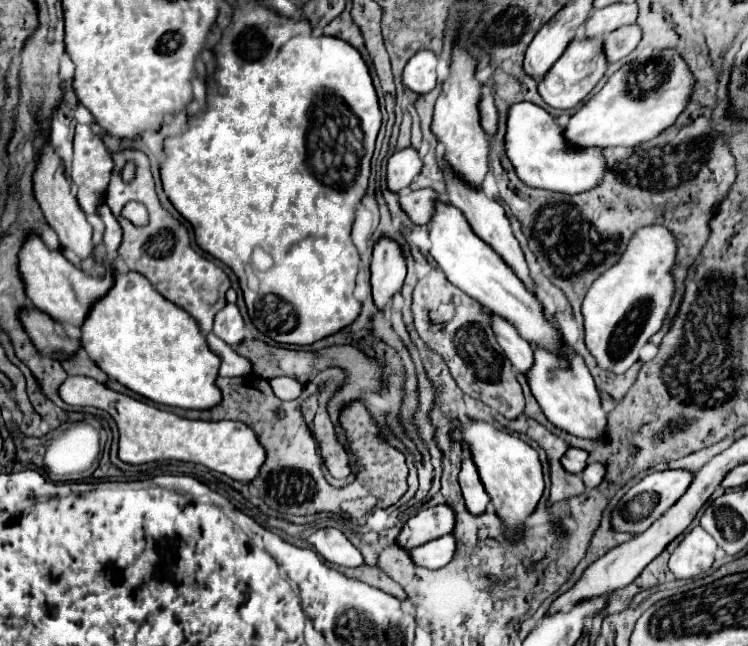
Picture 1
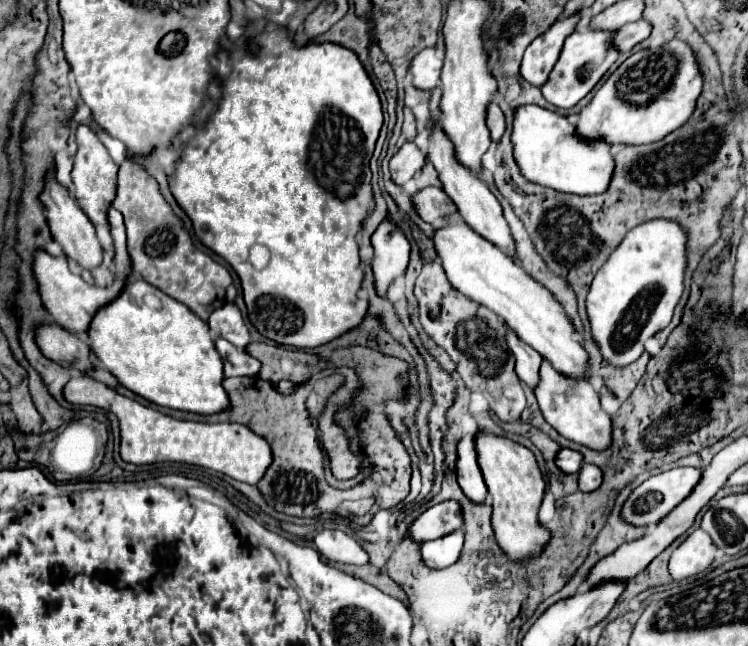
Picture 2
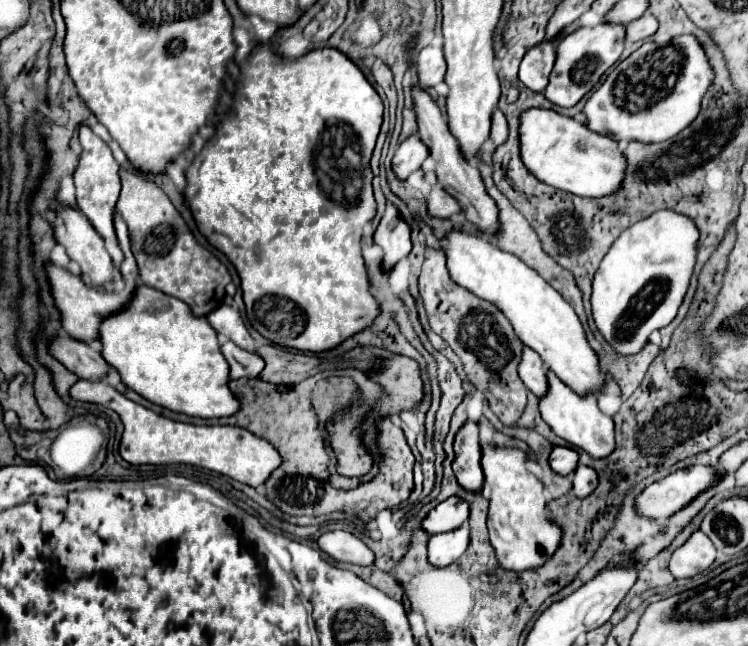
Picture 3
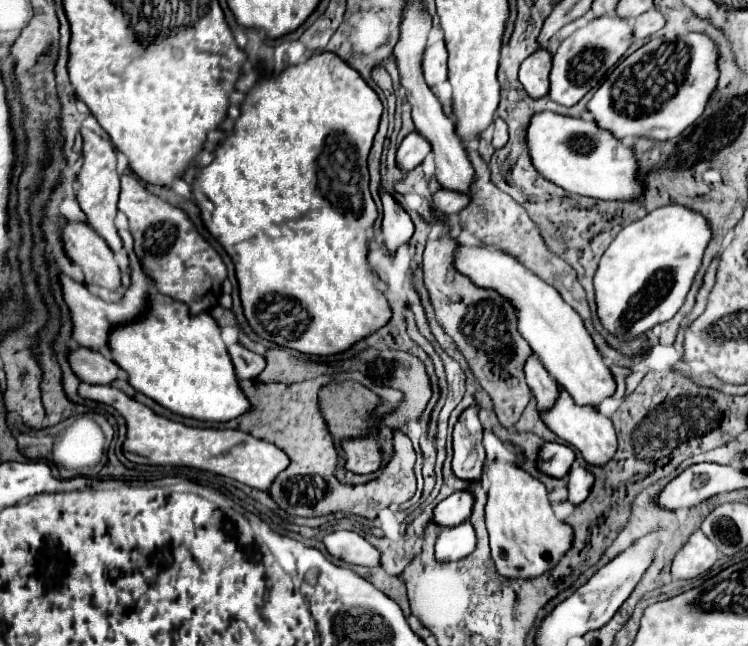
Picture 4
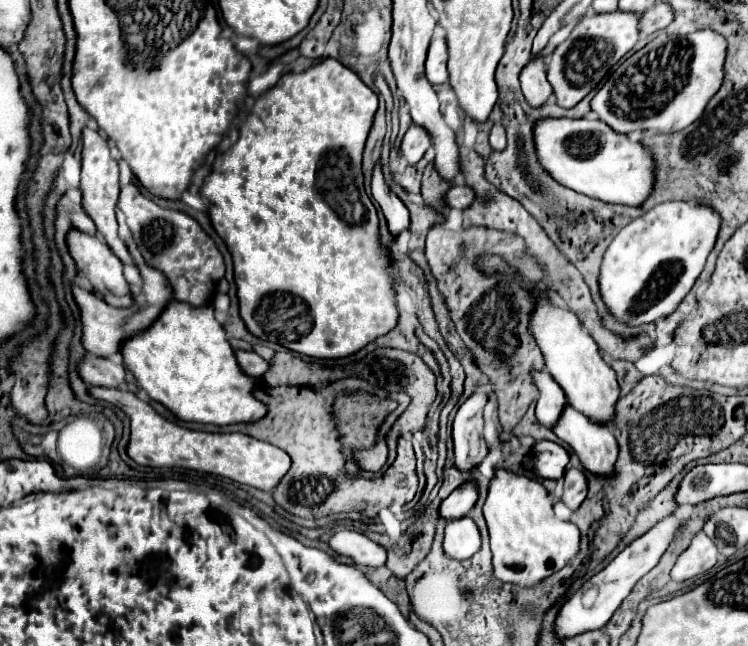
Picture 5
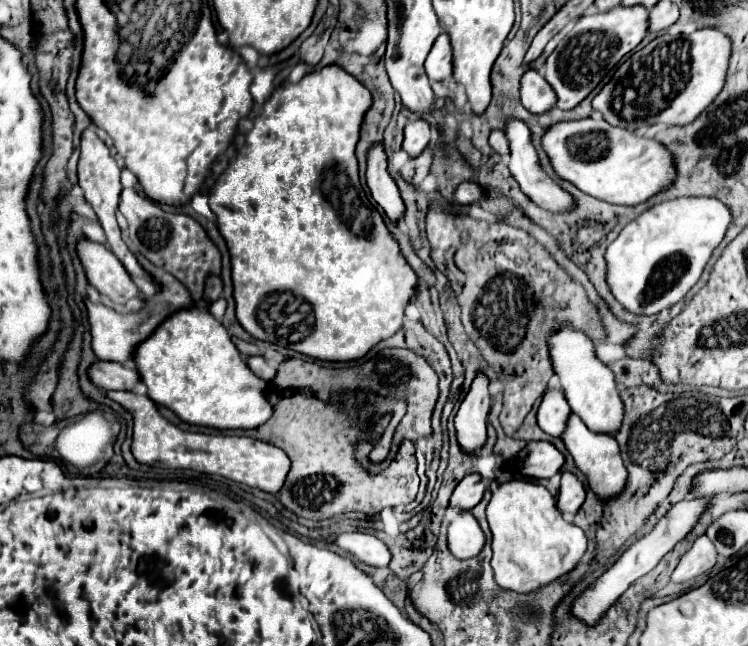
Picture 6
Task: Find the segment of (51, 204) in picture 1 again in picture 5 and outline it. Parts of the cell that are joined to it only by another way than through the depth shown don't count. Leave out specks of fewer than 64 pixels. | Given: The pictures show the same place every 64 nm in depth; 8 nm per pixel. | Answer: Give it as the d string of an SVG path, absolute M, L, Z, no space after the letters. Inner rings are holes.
M80 230L68 234L68 248L76 260L80 272L92 282L96 290L104 296L130 296L130 284L122 274L122 264L116 260L112 250L96 236L90 236Z

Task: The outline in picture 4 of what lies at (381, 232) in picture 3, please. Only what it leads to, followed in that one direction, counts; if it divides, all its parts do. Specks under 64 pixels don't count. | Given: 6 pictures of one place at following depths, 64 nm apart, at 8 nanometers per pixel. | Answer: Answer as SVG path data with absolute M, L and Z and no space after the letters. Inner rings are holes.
M380 188L380 200L384 206L384 220L382 220L382 238L384 244L396 252L396 248L410 240L414 232L414 224L408 216L408 212L384 190Z

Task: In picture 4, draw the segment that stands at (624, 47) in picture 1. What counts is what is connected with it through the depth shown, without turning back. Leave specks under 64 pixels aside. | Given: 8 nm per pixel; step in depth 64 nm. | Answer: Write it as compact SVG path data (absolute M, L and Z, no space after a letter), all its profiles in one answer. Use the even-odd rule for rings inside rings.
M656 8L644 12L642 16L638 16L634 20L634 36L636 38L648 38L662 28L664 28L664 16L662 16L662 12L656 12Z

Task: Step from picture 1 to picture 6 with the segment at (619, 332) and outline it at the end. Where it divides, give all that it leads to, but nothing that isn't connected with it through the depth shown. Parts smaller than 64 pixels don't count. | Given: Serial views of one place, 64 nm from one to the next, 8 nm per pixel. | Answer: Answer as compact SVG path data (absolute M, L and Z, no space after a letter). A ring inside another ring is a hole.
M708 196L676 198L648 208L646 212L636 216L606 250L608 284L612 288L612 294L630 312L646 316L658 314L662 308L676 304L698 282L706 262L710 260L714 248L724 240L730 224L732 224L732 212L728 212L726 204L720 204L720 200Z

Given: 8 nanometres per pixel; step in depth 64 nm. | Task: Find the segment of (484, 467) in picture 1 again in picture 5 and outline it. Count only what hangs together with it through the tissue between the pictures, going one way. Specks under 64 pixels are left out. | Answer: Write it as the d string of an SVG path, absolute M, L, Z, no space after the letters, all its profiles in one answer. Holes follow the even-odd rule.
M496 470L484 504L484 518L490 532L494 576L504 584L532 588L552 572L568 566L580 550L580 530L572 522L554 516L548 490L528 476Z

